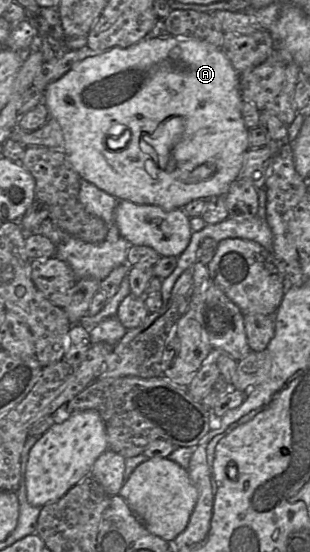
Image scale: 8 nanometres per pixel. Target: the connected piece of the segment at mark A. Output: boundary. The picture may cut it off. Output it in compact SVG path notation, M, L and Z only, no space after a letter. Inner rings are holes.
M187 37L144 38L127 48L113 47L99 54L89 55L78 62L60 79L50 83L44 90L43 102L50 112L50 117L58 121L63 133L63 151L82 179L94 184L99 189L114 196L118 200L127 200L137 204L154 204L165 211L183 208L187 203L198 198L225 195L231 183L239 176L243 156L249 149L248 128L242 117L243 99L240 91L240 74L221 48L200 40ZM117 128L125 128L131 133L128 144L113 150L107 146L107 139L115 139Z

